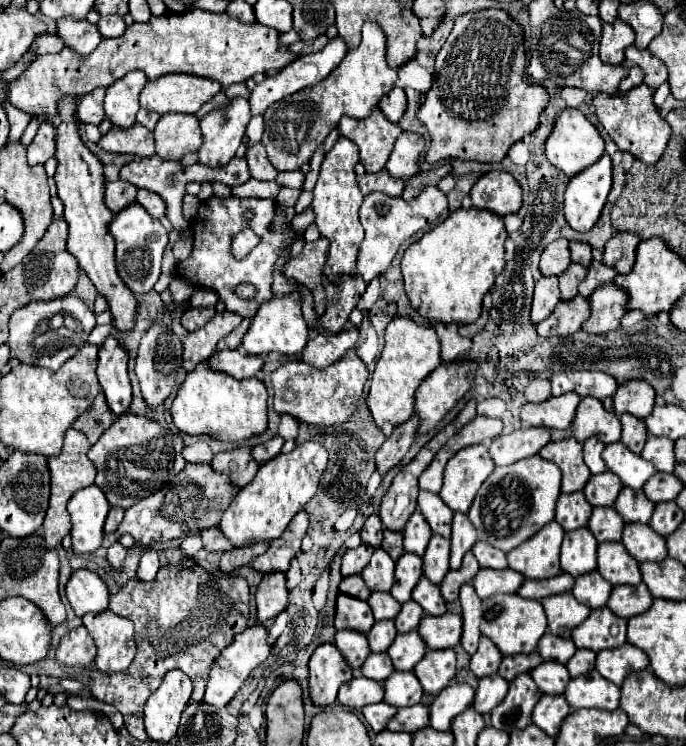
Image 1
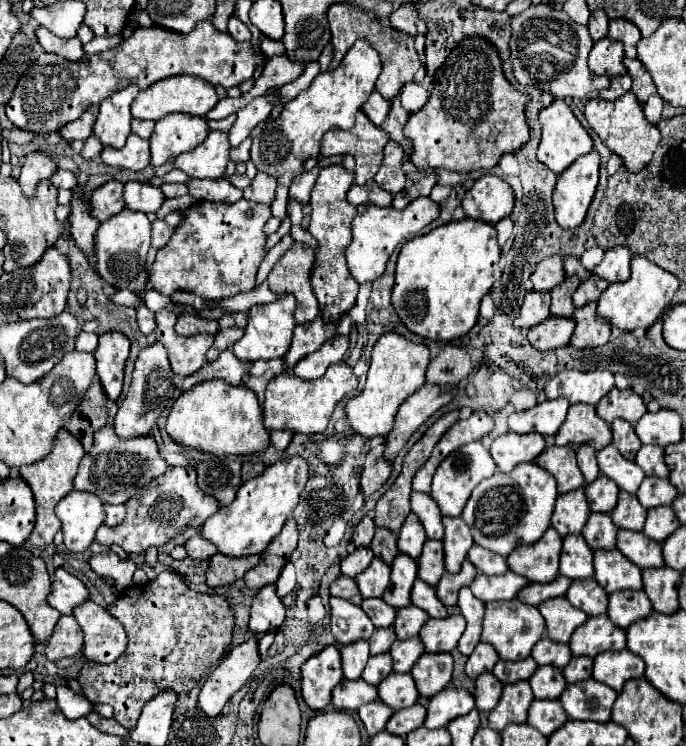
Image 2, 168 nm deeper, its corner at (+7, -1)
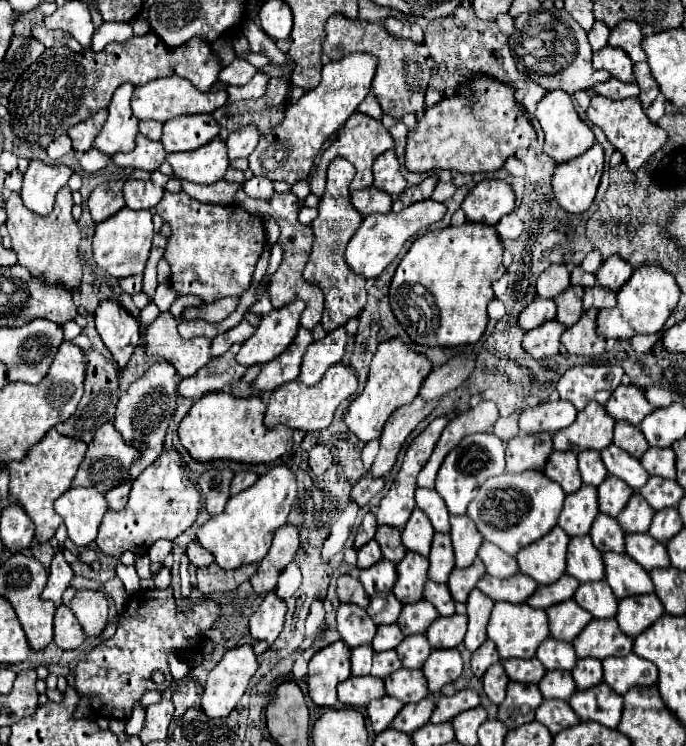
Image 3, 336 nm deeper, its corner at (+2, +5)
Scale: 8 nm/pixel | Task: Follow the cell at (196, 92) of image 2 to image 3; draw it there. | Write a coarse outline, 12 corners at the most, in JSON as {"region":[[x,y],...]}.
{"region":[[181,77],[135,87],[141,121],[213,113],[227,91],[201,93]]}

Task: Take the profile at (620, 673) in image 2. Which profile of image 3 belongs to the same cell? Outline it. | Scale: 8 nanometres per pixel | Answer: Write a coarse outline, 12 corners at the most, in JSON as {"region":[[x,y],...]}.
{"region":[[635,653],[607,657],[603,681],[617,695],[653,687],[657,667]]}

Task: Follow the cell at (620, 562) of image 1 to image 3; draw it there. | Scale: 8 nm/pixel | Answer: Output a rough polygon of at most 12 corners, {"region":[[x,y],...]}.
{"region":[[605,553],[617,599],[653,593],[651,577],[627,553]]}

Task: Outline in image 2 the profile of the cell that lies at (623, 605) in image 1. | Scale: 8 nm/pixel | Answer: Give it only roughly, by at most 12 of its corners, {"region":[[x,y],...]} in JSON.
{"region":[[644,591],[608,595],[608,617],[616,627],[652,613]]}

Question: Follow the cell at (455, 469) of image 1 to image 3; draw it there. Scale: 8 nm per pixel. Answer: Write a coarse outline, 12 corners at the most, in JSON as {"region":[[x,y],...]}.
{"region":[[467,435],[445,457],[435,491],[465,515],[477,489],[505,471],[505,441]]}

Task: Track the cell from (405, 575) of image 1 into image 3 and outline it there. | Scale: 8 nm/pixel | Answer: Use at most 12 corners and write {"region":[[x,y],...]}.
{"region":[[407,551],[393,593],[401,603],[423,599],[427,557]]}

